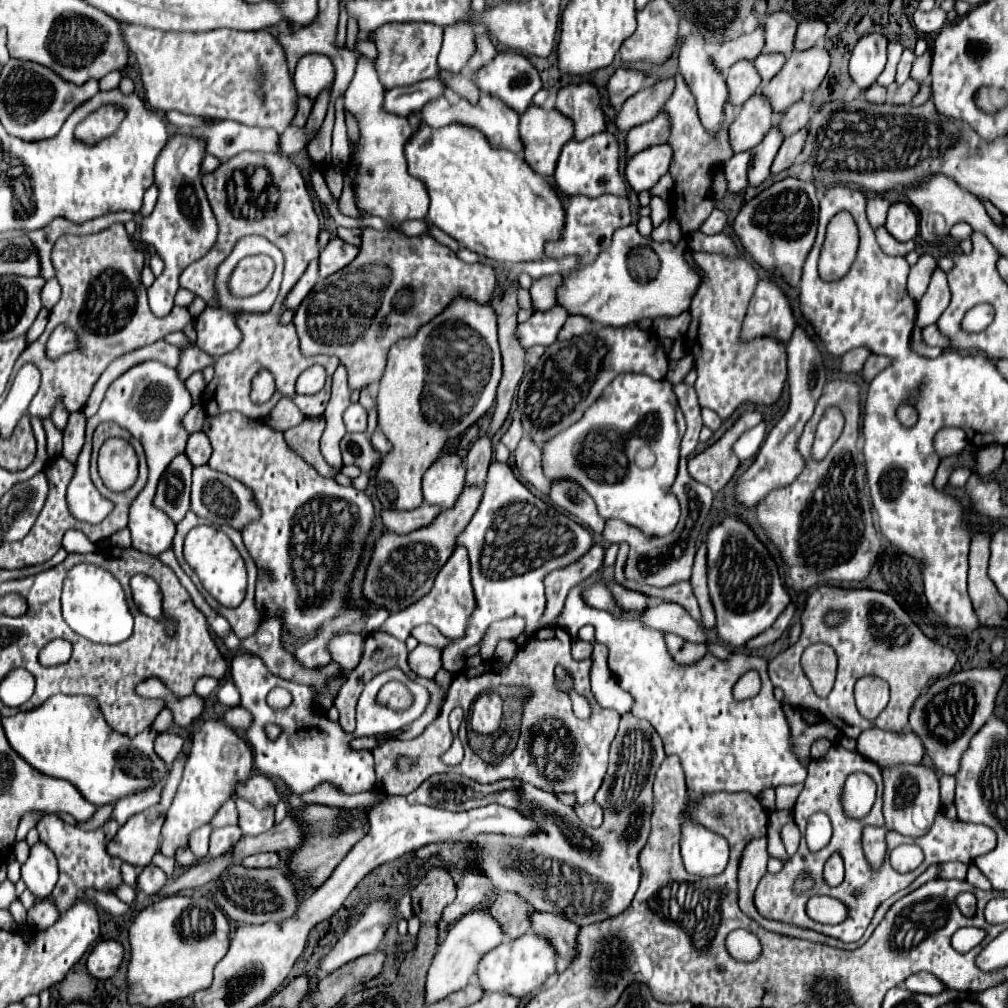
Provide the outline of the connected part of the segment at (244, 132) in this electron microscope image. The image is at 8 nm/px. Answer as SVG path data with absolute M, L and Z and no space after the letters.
M218 120L210 128L190 130L188 134L204 140L206 152L216 156L220 162L226 162L246 150L278 154L278 134L274 130L250 128L232 120Z

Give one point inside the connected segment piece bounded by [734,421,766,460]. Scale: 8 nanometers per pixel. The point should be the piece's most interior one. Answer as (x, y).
(747, 446)

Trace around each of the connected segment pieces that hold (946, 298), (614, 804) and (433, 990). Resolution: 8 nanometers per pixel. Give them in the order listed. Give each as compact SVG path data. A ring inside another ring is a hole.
M936 268L926 294L917 303L915 326L923 329L934 324L948 308L948 304L950 304L950 290L948 290L946 274L940 268Z
M624 714L620 720L620 728L616 738L610 746L610 760L608 760L608 772L604 776L604 782L600 790L596 792L594 800L604 810L604 824L600 828L582 828L578 824L570 824L566 816L566 804L562 804L554 794L538 790L532 784L526 784L522 780L498 780L492 784L480 784L472 778L466 778L462 774L434 774L426 782L422 782L410 796L410 804L428 804L442 810L470 810L486 804L500 804L506 808L514 808L520 814L536 820L538 832L522 838L524 842L518 844L514 838L508 838L510 852L508 856L498 856L498 836L494 838L494 852L488 860L488 874L494 888L504 892L518 894L524 902L530 902L536 910L554 910L556 914L562 914L564 918L570 918L572 922L578 922L578 926L592 924L596 920L606 920L610 916L618 916L622 910L626 910L638 890L640 882L640 866L638 866L638 854L644 848L648 834L650 834L650 810L652 810L652 784L654 774L662 760L666 758L662 740L658 732L650 726L646 720L638 720L632 714ZM522 852L528 852L528 856L540 856L544 862L552 864L552 886L546 888L542 884L542 876L536 872L518 874L514 868L516 858L520 858ZM576 872L590 876L592 882L606 886L606 900L602 902L602 908L594 910L594 902L588 902L588 884L576 884Z
M474 910L474 912L466 914L464 918L460 918L454 926L450 926L446 932L446 938L438 946L438 952L428 970L424 1004L434 1004L434 1002L466 988L474 976L474 970L476 970L480 958L488 950L496 948L504 938L506 936L502 934L502 928L498 926L498 922L494 922L494 918L490 918L490 914L486 914L486 910Z

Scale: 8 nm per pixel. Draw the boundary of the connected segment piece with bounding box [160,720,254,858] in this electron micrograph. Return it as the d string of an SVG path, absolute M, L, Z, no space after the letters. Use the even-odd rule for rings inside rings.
M208 720L194 736L190 756L184 764L184 774L172 804L166 812L166 822L162 828L162 854L174 858L176 848L186 848L186 838L192 830L208 824L218 808L232 798L234 782L246 780L254 770L254 754L244 738L240 738L232 728L220 720Z

